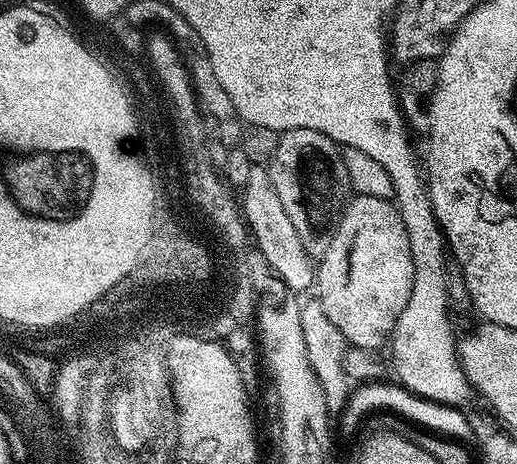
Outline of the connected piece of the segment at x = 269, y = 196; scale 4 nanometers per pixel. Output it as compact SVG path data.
M253 166L250 178L242 189L242 215L250 229L251 239L260 249L271 271L284 279L284 284L294 291L303 288L311 289L314 284L314 260L306 254L294 225L290 222L290 214L286 214L282 201L278 199L278 190L274 190L274 182L270 182L267 167Z

